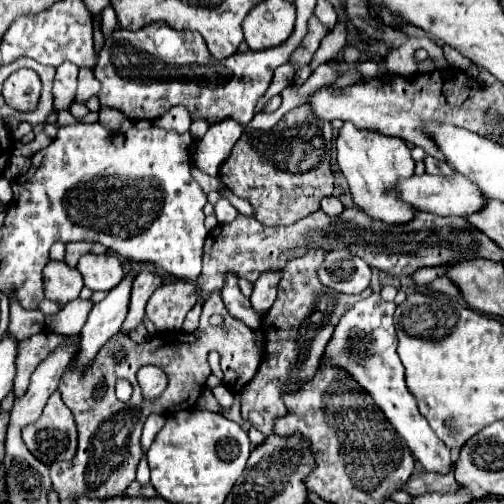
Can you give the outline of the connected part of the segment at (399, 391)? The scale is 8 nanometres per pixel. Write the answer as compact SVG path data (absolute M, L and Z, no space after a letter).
M371 294L369 298L357 302L347 314L341 316L331 340L327 342L323 358L331 362L335 368L347 372L383 410L391 426L401 434L407 442L413 456L423 464L425 470L431 472L447 472L451 468L451 452L443 442L435 436L427 420L421 416L417 408L417 398L409 392L405 382L405 370L397 356L397 336L393 328L393 312L397 304L385 302L379 294Z

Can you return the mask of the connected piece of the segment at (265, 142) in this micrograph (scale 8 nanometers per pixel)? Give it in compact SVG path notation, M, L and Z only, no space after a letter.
M309 116L309 124L289 124L285 120L279 120L271 130L245 130L241 138L235 142L229 158L219 168L219 180L239 198L249 200L255 218L265 226L287 226L297 222L299 218L305 218L307 214L319 210L319 202L323 196L331 196L333 192L333 172L329 166L331 150L327 144L327 138L331 138L331 126L329 122L319 122L313 116Z

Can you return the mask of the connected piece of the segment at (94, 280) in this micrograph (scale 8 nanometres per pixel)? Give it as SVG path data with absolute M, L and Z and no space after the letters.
M83 254L79 258L77 270L83 276L83 282L91 290L109 292L123 280L121 262L113 254Z

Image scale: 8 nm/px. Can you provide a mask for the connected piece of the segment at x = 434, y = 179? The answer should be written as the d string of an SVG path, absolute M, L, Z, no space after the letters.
M413 174L411 178L401 178L397 182L399 188L399 198L407 204L413 204L415 208L423 210L423 212L431 212L437 216L467 216L471 212L477 212L479 206L483 206L485 196L475 188L475 184L471 184L465 176L451 176L451 178L443 178L443 176L431 176L431 174L423 174L417 176Z

